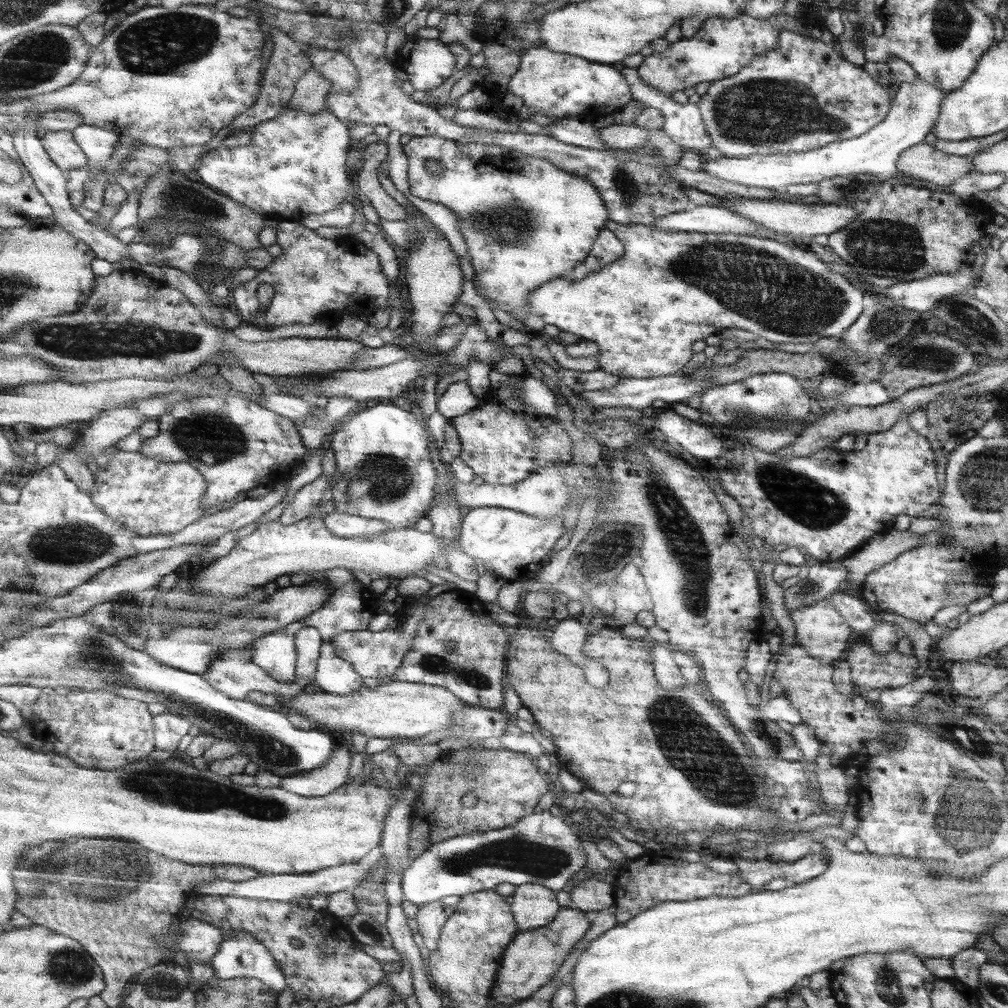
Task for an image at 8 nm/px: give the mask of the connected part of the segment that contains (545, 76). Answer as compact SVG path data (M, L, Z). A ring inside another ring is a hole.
M544 46L523 49L520 70L513 75L508 91L519 96L525 106L537 113L558 119L583 114L585 106L611 114L634 100L632 86L617 68L573 54L557 54Z

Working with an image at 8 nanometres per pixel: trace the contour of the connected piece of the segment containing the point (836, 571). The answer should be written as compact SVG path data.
M821 562L808 563L808 574L804 579L799 579L795 585L789 586L784 589L784 603L785 610L787 612L793 612L793 610L801 610L805 606L811 606L814 602L827 598L830 594L839 592L841 588L844 588L844 582L846 582L847 569L840 565L837 568L829 568L827 564Z

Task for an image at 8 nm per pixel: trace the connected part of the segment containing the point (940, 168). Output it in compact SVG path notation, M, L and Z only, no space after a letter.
M924 142L910 146L896 160L897 171L937 186L949 186L972 171L971 156L949 156Z

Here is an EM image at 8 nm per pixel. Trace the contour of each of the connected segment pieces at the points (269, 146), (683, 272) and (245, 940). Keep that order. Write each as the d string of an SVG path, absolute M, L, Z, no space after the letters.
M285 109L273 120L263 122L251 132L251 144L236 149L216 148L201 158L201 166L193 174L207 186L236 200L243 206L268 218L302 222L310 214L325 214L347 202L349 194L358 200L355 179L349 179L347 156L351 146L348 123L325 109L311 114L309 111Z
M611 223L608 227L616 238L621 240L624 247L624 253L620 258L611 262L611 266L608 264L603 268L589 272L583 280L573 282L569 278L559 278L540 286L536 292L532 292L532 298L528 300L528 308L516 312L515 318L523 323L524 318L527 318L530 314L536 314L544 318L546 324L553 324L563 332L570 332L580 336L585 341L594 342L599 347L598 369L609 371L611 374L616 374L621 378L655 378L678 373L691 360L694 352L693 345L698 340L705 340L711 334L719 335L726 328L747 330L747 332L752 332L759 338L769 340L772 344L814 342L818 338L827 338L827 336L838 337L855 322L855 319L862 311L864 303L866 303L863 302L863 292L859 290L861 287L857 286L849 277L842 277L835 274L835 272L831 272L831 270L827 270L827 266L819 258L816 258L812 252L805 252L801 248L791 248L791 246L779 244L779 242L775 242L775 238L656 229L655 227L640 224Z
M238 932L238 934L224 940L217 955L211 961L211 966L215 969L216 978L223 981L235 978L257 978L267 985L271 991L277 993L288 988L285 972L283 968L279 967L279 963L273 957L272 952L269 952L265 945L246 932Z

